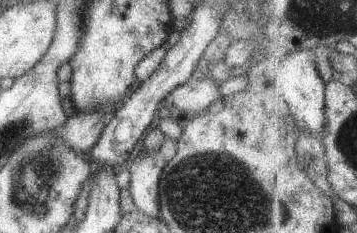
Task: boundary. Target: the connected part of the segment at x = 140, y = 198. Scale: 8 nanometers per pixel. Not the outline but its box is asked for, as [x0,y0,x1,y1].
[125,150,165,217]

